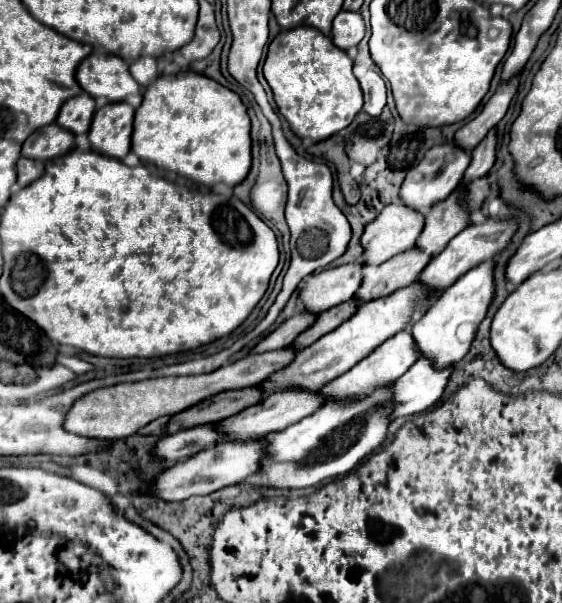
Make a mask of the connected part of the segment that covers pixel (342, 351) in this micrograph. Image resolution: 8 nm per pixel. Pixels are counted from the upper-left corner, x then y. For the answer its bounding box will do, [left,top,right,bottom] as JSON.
[262,282,440,394]

